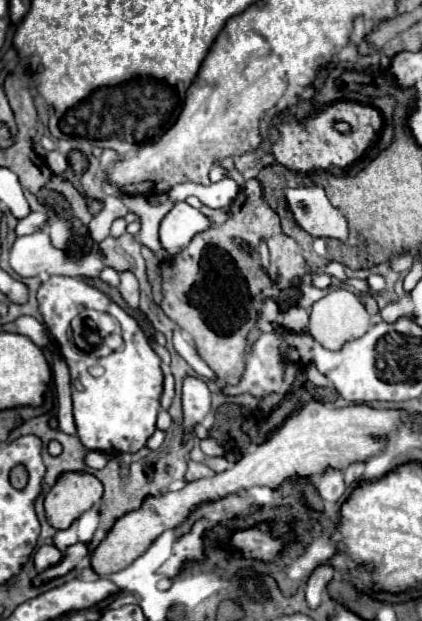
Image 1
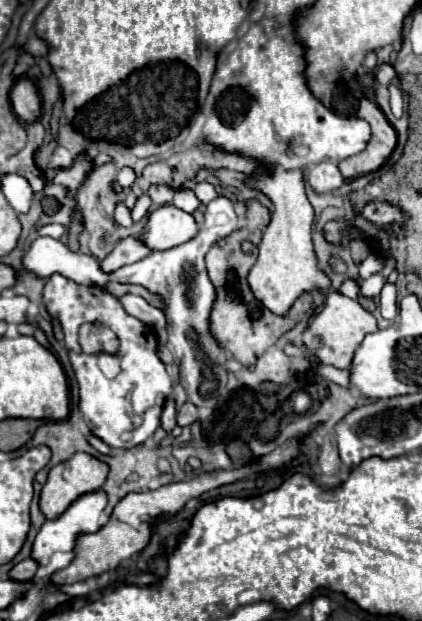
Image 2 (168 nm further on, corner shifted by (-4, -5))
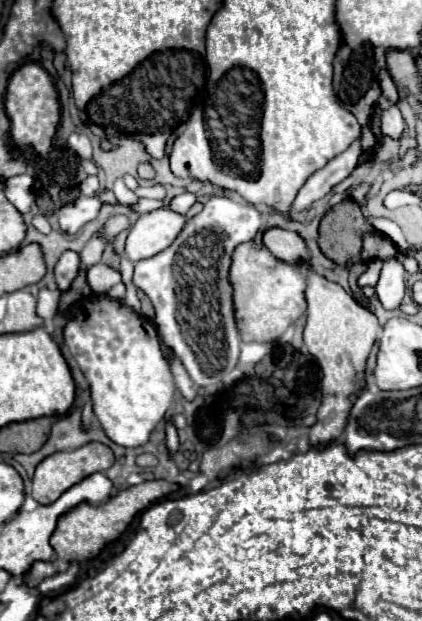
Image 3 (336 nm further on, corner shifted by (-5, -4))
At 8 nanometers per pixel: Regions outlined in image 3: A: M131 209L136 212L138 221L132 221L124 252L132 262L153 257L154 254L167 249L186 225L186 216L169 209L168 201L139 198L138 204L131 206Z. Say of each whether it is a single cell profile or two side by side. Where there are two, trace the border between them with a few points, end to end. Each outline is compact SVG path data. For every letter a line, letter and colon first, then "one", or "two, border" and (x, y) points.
A: two, border (168, 208), (163, 207), (149, 210), (137, 215)

